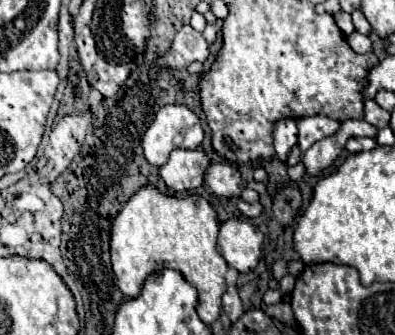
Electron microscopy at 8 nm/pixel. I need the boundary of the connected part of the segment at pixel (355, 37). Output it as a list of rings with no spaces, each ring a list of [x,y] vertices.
[[[353,31],[347,39],[349,39],[349,45],[351,45],[351,49],[353,49],[355,53],[371,53],[371,51],[373,51],[371,39],[369,39],[367,35],[361,35],[361,33]]]

